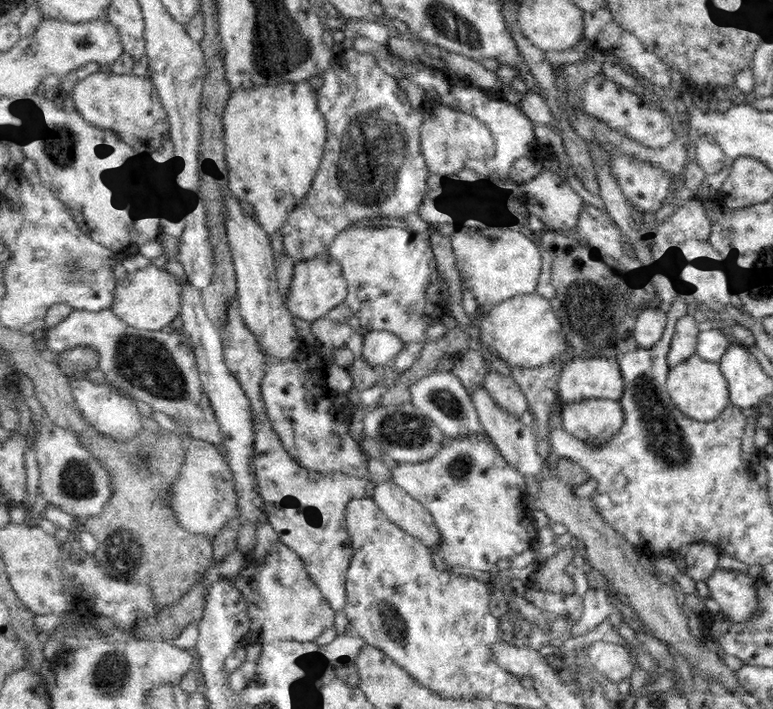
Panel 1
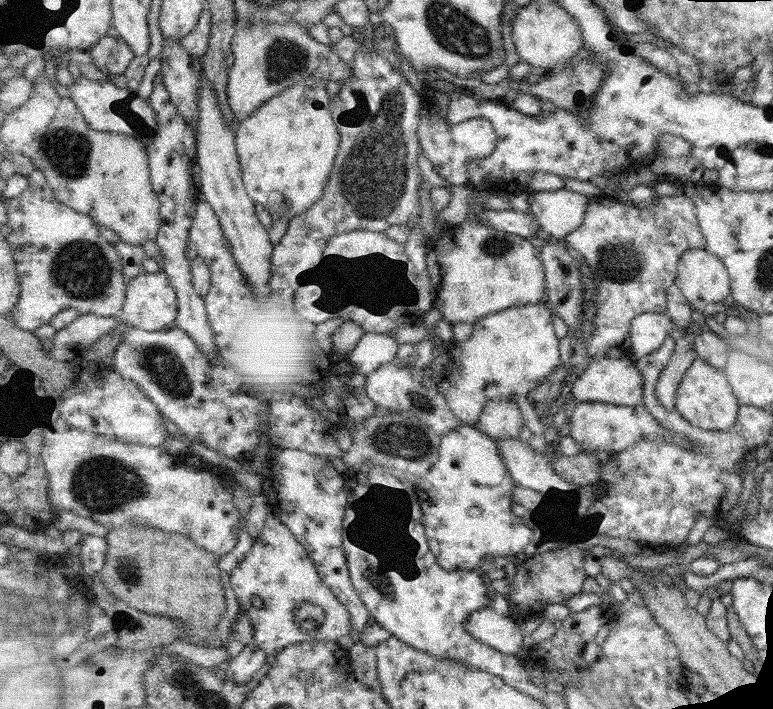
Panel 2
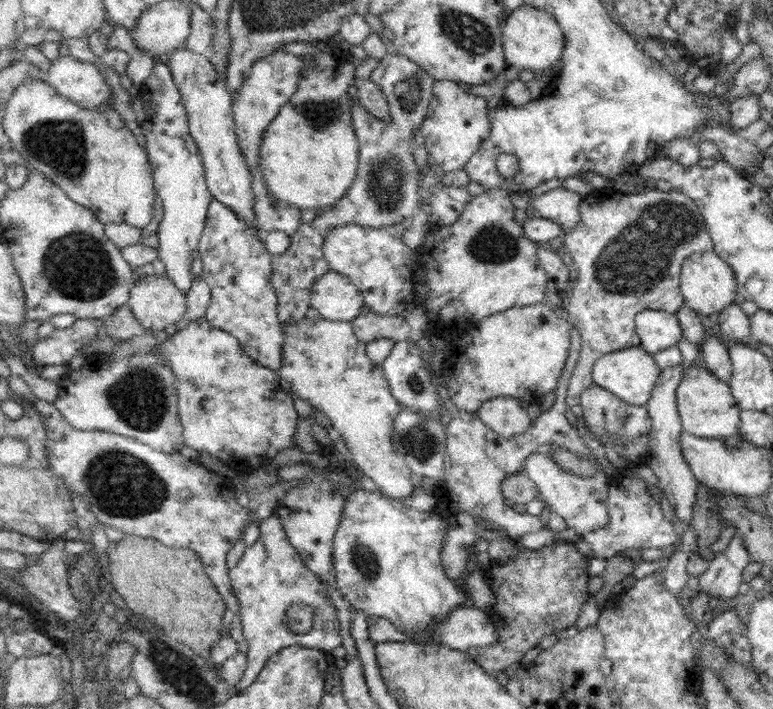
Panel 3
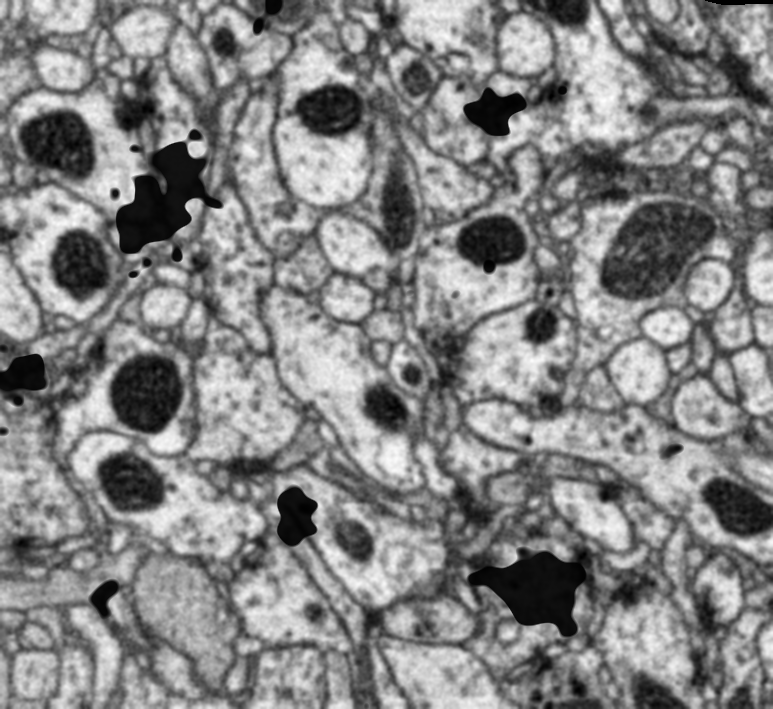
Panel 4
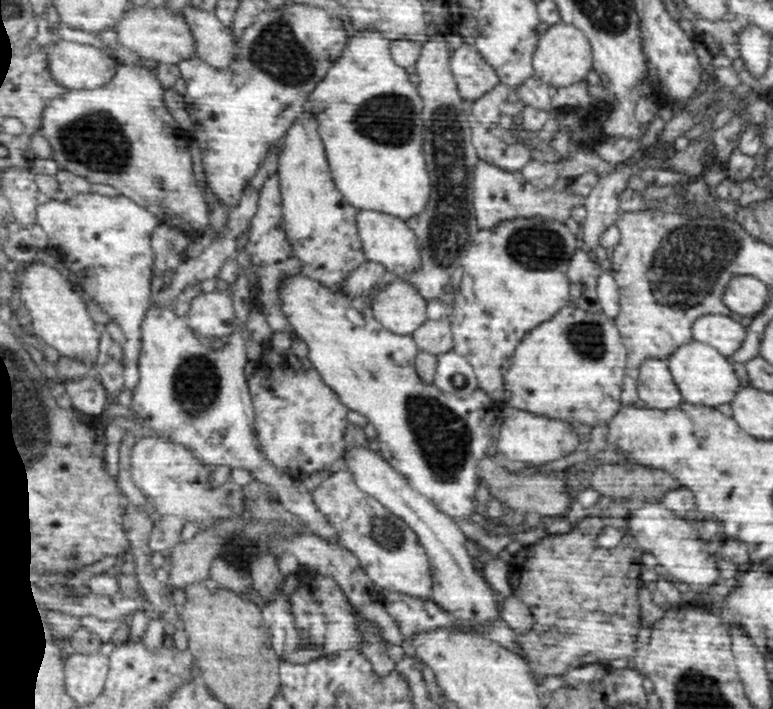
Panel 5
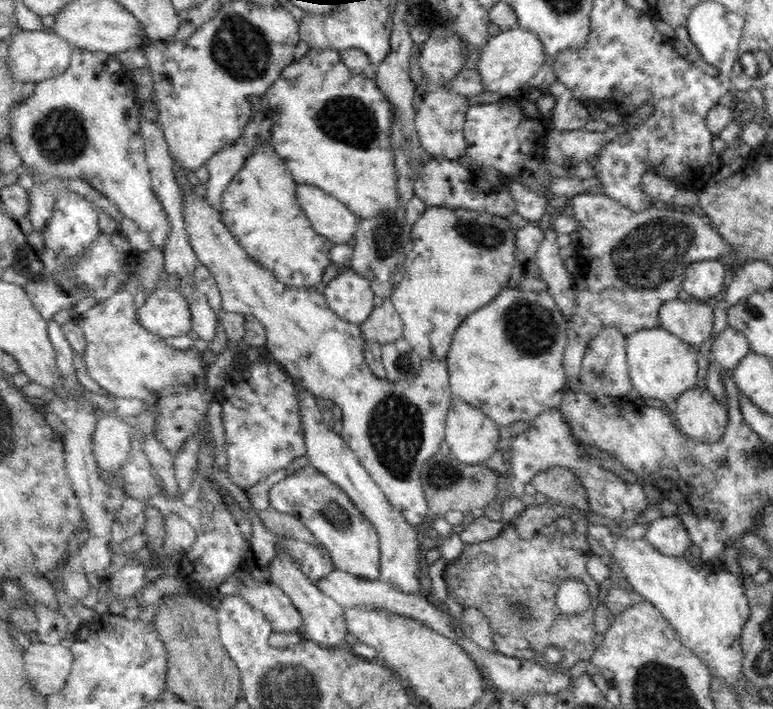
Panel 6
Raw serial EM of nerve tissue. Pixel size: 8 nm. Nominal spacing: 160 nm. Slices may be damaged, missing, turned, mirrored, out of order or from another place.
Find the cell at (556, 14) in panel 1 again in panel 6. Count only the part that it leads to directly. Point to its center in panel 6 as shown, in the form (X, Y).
(512, 59)

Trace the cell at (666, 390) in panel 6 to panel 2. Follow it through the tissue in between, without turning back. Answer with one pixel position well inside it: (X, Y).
(618, 382)

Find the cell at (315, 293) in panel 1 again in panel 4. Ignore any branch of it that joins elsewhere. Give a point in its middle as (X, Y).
(345, 298)

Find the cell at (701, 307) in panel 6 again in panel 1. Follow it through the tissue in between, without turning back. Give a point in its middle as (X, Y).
(650, 326)

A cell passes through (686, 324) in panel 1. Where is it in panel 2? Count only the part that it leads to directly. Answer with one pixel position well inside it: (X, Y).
(681, 359)

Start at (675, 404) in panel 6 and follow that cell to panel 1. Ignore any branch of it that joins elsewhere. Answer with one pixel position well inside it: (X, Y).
(697, 387)

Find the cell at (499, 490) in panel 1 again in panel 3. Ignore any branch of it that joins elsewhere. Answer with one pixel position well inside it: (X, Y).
(479, 461)

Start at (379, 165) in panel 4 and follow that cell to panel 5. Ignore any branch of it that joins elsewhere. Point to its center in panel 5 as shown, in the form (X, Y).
(448, 227)

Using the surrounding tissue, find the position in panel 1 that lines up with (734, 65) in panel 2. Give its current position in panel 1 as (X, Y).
(720, 64)

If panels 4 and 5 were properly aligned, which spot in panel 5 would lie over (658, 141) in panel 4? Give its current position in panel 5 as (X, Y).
(693, 148)

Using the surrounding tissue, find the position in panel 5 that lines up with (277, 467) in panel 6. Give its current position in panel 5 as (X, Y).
(311, 471)

